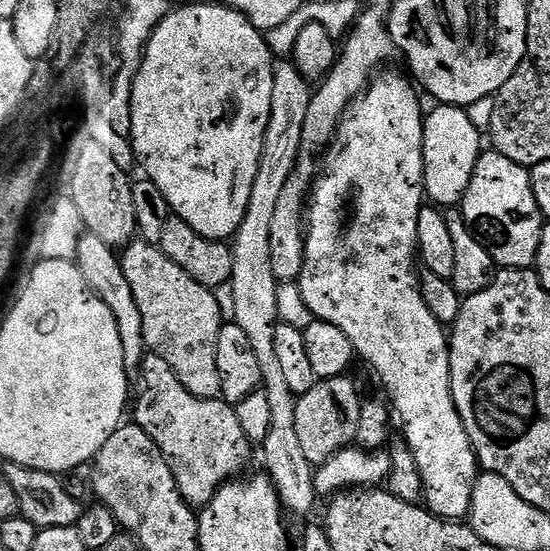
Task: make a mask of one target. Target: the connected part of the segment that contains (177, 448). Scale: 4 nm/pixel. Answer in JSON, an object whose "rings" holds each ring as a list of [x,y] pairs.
{"rings":[[[145,355],[138,379],[140,397],[134,400],[134,423],[150,434],[160,455],[166,458],[182,498],[193,509],[199,510],[211,502],[212,496],[223,484],[237,479],[245,471],[243,468],[254,452],[253,445],[248,443],[233,405],[223,398],[199,400],[190,394],[163,358]]]}

